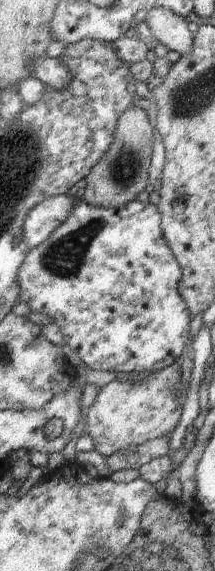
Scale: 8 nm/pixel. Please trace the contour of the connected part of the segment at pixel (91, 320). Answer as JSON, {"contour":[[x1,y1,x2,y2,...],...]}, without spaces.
{"contour":[[80,200,78,207,74,207,74,213,70,215,70,219,66,219,66,223,62,223,62,227,58,227,58,231,54,231,54,235,50,235,50,239,46,239,46,243,42,243,40,247,31,248,24,265,21,267,21,273,18,274,22,289,20,301,28,303,32,312,46,313,46,315,52,317,64,336,65,343,70,345,74,351,77,351,82,361,90,369,103,372,116,371,116,373,160,371,174,365,181,360,184,354,189,352,190,346,186,343,191,341,189,338,190,323,192,323,193,316,189,311,186,299,181,293,182,278,181,264,178,263,178,259,169,246,162,229,160,209,152,203,144,203,140,200,134,200,115,208,94,207,86,200]]}

